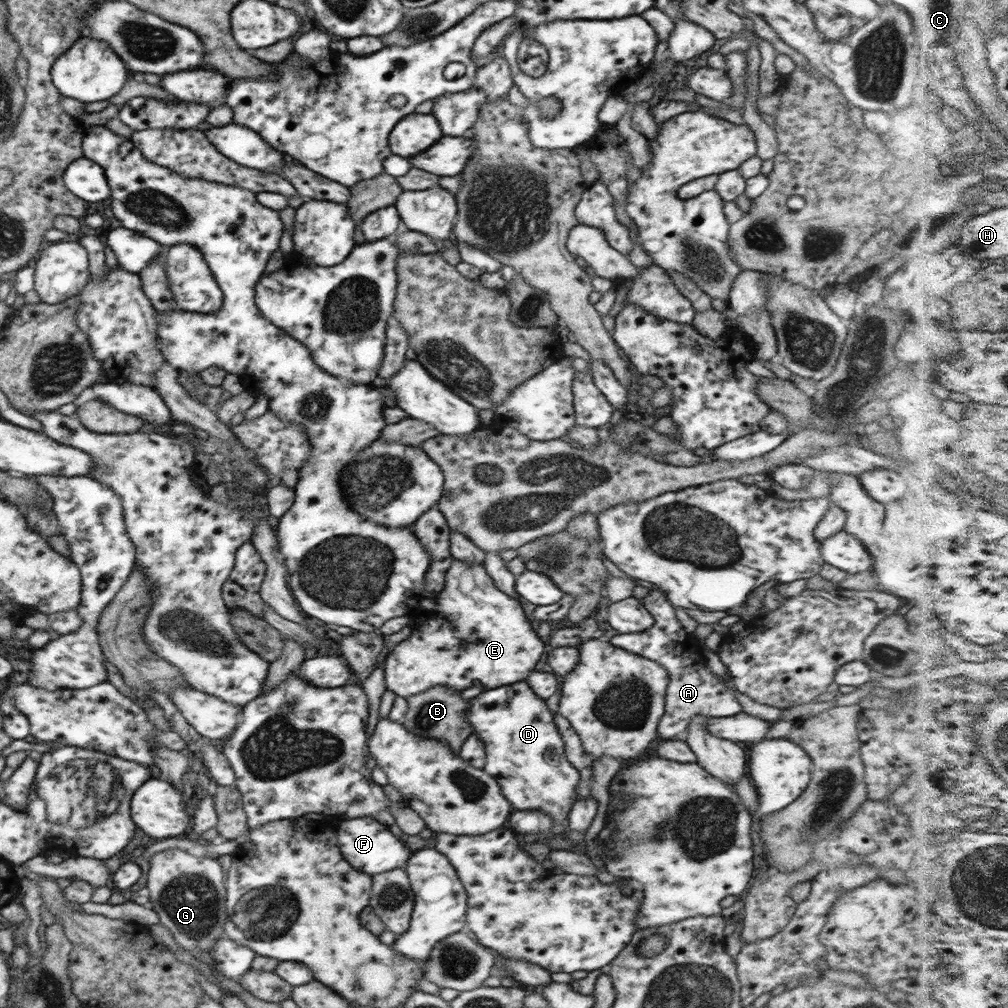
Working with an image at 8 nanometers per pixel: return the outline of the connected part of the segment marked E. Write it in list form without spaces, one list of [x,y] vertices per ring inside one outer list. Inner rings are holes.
[[[454,560],[446,571],[444,588],[434,599],[437,603],[434,610],[421,612],[426,617],[425,623],[414,626],[410,635],[387,654],[384,663],[388,690],[405,699],[438,685],[452,687],[459,693],[472,686],[486,691],[524,681],[534,671],[546,646],[532,629],[521,602],[496,588],[493,578],[481,564]]]

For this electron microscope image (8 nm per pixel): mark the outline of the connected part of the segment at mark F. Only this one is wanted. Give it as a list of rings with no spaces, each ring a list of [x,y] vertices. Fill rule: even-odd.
[[[370,815],[362,816],[366,816],[366,818],[354,818],[353,816],[350,820],[343,818],[335,824],[338,849],[344,860],[349,862],[352,868],[357,868],[371,875],[388,872],[395,868],[403,869],[414,853],[408,850],[400,837],[396,838],[390,832],[388,826],[384,828],[382,823],[379,823]]]

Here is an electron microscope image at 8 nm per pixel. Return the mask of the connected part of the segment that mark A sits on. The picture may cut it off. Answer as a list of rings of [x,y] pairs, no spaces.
[[[650,590],[642,599],[646,610],[654,617],[652,628],[644,632],[632,632],[624,636],[608,636],[610,644],[623,648],[635,655],[661,664],[669,674],[669,683],[665,694],[664,715],[660,719],[660,740],[683,738],[694,716],[701,714],[708,718],[730,717],[743,712],[734,690],[724,685],[724,681],[706,667],[702,650],[693,634],[685,631],[675,613],[675,606],[667,599],[662,590]]]

